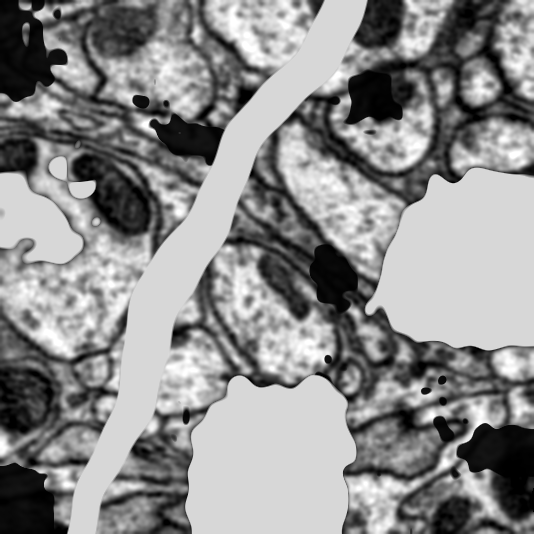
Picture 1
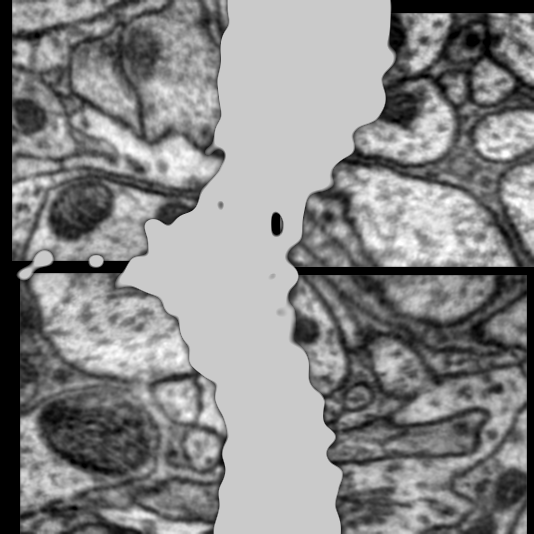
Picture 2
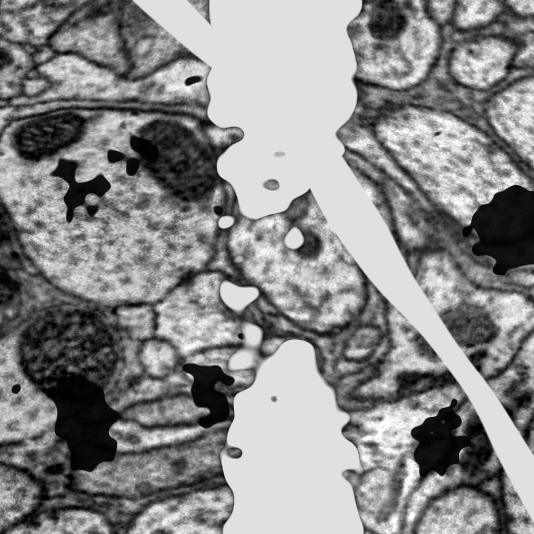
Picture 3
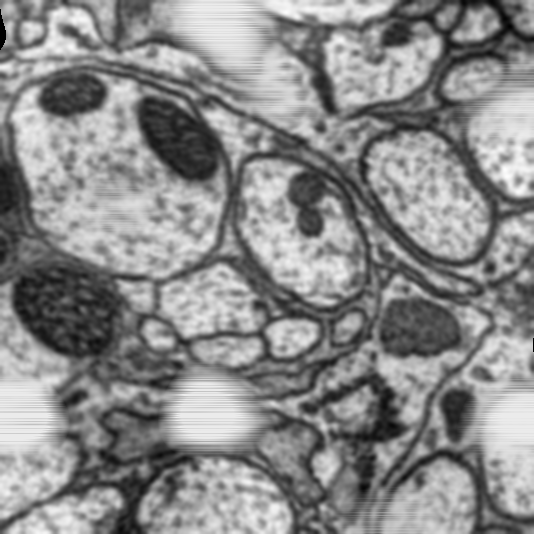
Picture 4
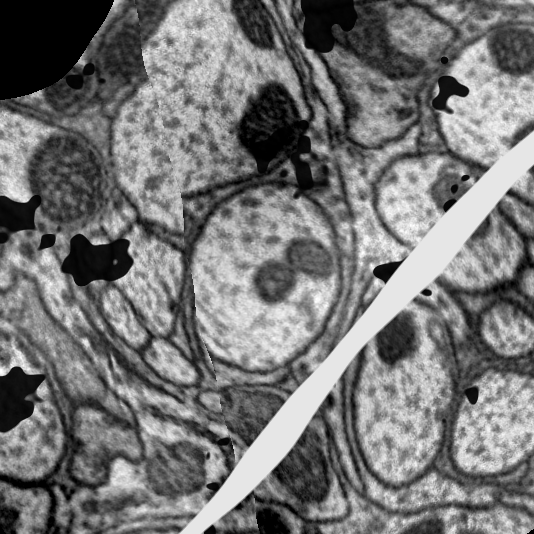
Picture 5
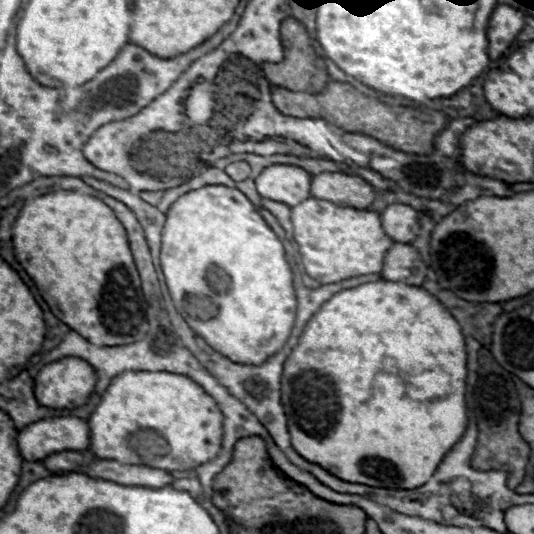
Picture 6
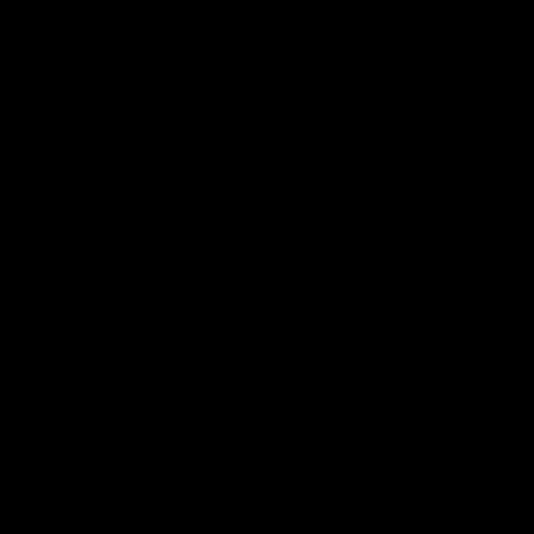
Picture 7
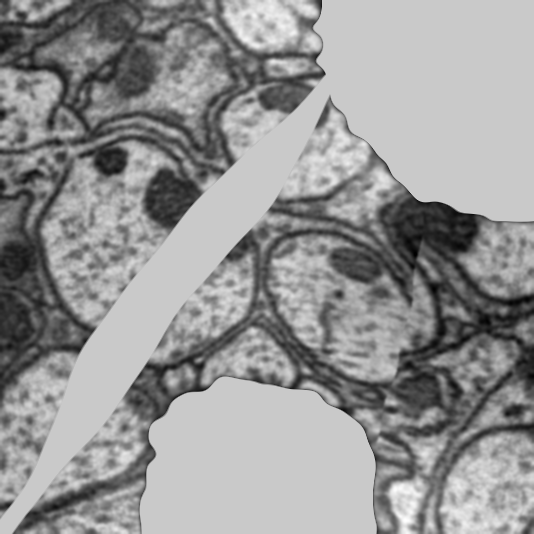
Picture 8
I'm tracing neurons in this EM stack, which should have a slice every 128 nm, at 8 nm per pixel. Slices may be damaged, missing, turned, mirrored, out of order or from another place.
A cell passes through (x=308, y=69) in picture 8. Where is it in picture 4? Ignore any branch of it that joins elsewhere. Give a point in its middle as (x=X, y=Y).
(x=424, y=5)

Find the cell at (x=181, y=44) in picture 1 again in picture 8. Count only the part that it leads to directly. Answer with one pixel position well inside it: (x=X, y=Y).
(x=181, y=73)

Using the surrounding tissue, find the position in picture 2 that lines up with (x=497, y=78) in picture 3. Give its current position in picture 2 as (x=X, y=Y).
(x=514, y=154)

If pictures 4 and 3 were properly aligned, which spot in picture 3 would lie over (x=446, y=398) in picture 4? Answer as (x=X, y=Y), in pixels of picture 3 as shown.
(x=467, y=410)

